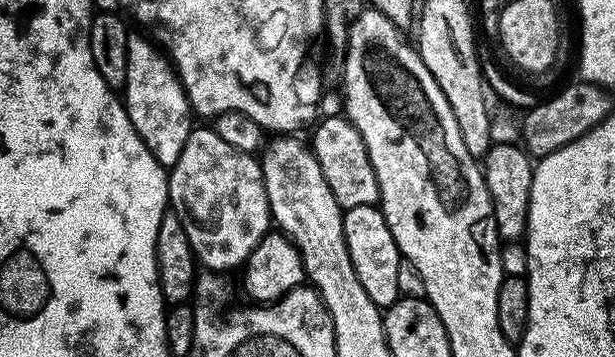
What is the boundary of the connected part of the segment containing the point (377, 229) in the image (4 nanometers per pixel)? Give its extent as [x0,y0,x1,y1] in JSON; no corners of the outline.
[342,204,404,310]

